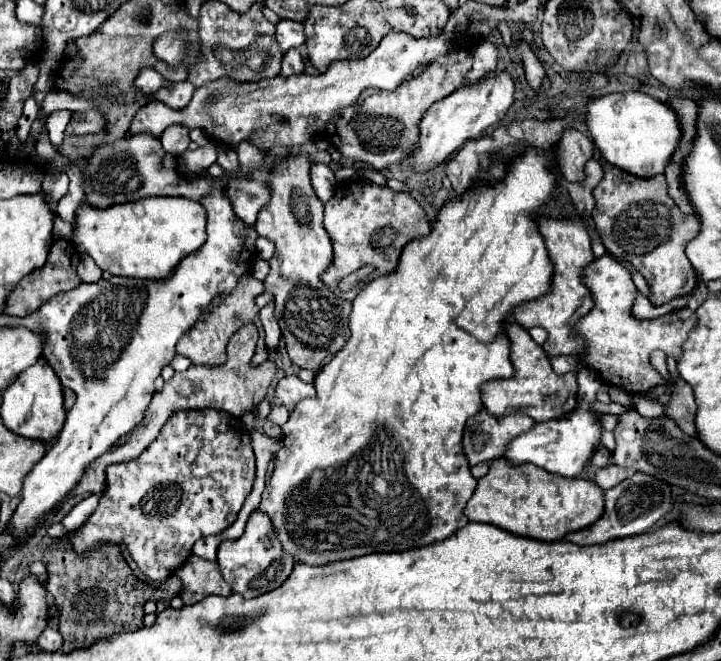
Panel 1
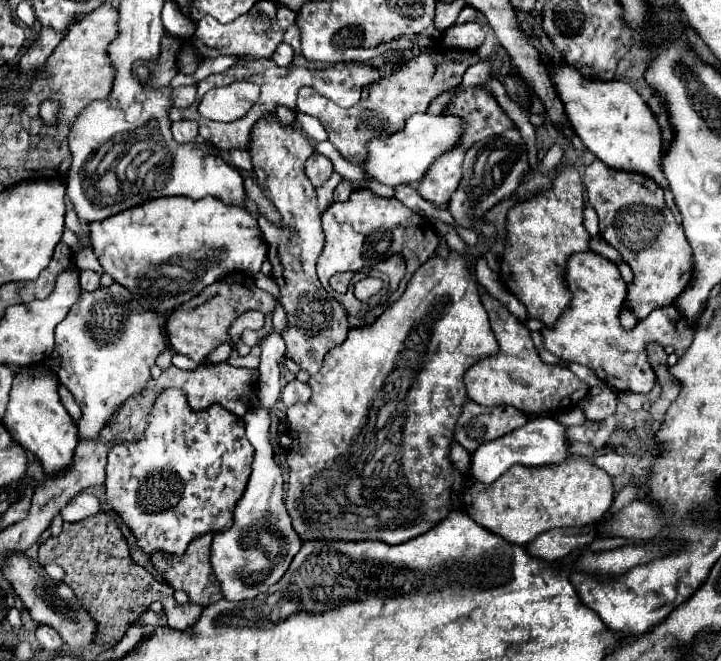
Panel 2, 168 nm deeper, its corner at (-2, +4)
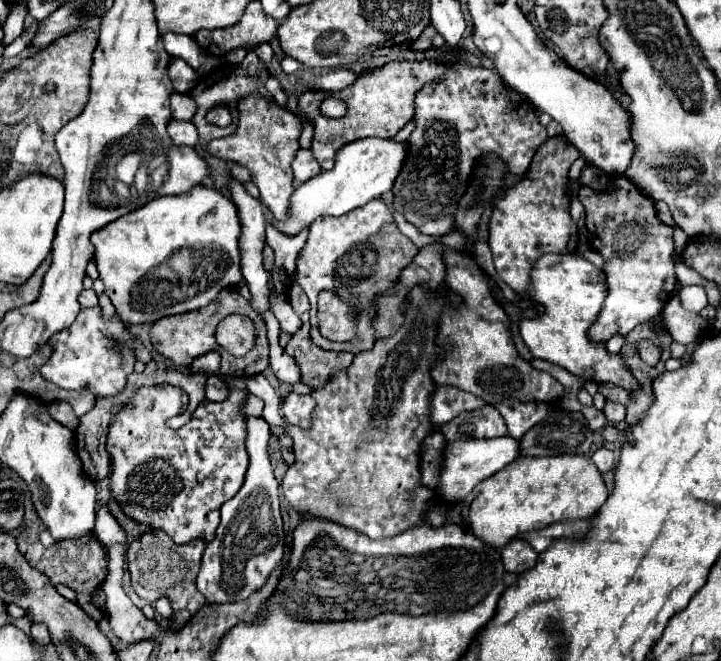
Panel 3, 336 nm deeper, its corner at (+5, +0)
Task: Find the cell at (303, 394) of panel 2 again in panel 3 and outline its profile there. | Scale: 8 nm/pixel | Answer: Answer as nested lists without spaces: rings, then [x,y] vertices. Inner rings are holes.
[[[290,393],[282,405],[282,413],[290,425],[298,425],[300,429],[310,429],[310,423],[314,419],[314,399],[310,395],[296,395]]]

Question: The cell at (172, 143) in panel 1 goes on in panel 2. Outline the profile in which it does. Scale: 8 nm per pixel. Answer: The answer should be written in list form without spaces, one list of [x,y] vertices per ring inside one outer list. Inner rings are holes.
[[[177,121],[171,125],[173,139],[177,143],[191,143],[197,137],[197,123],[195,121]]]

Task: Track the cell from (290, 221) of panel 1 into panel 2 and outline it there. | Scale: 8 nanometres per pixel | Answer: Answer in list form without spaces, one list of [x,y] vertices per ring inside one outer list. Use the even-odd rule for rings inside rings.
[[[277,117],[261,119],[253,127],[251,139],[249,153],[253,157],[257,183],[281,215],[281,227],[273,227],[263,215],[259,215],[257,221],[269,247],[267,257],[273,265],[271,277],[279,285],[281,305],[287,311],[287,327],[283,331],[287,357],[315,375],[323,365],[325,353],[345,341],[349,321],[345,307],[323,289],[315,273],[315,261],[323,251],[325,237],[321,229],[321,213],[317,209],[317,191],[303,171],[305,161],[313,153],[313,145],[305,133],[297,133],[293,127],[281,127]]]

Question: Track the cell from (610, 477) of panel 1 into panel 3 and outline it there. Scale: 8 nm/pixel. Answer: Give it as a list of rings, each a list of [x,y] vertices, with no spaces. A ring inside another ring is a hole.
[[[600,447],[600,449],[594,451],[592,461],[596,463],[596,467],[598,467],[602,473],[606,473],[606,471],[610,471],[610,469],[614,467],[614,453],[612,453],[610,449]]]

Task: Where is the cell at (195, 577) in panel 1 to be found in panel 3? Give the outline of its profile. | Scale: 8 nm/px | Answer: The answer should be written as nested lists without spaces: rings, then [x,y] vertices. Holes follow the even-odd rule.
[[[142,531],[142,535],[132,539],[128,545],[128,571],[134,593],[148,603],[154,603],[160,597],[168,597],[174,613],[196,613],[206,603],[204,595],[196,587],[196,575],[204,547],[206,543],[200,539],[176,545],[164,531]]]

